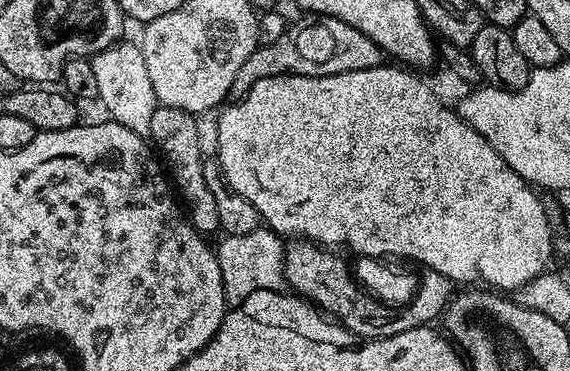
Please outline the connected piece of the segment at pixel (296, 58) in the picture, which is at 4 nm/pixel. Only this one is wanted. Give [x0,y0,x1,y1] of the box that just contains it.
[230,16,384,99]

